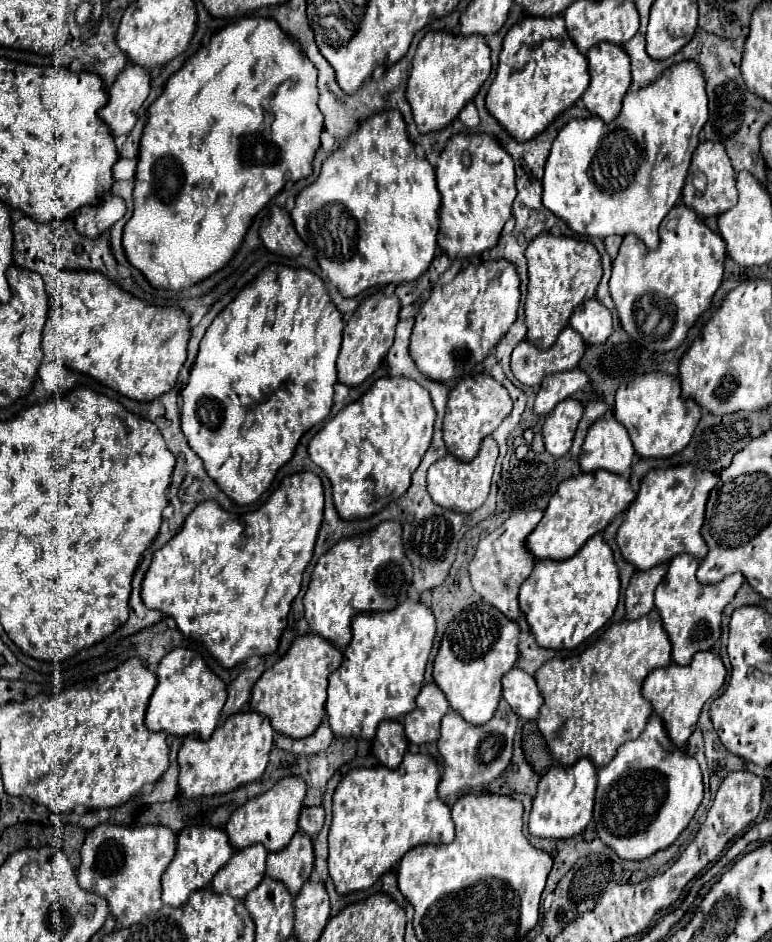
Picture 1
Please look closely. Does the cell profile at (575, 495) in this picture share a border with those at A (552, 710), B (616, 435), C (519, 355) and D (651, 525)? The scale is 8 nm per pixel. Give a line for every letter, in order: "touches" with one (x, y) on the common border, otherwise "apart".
A: apart
B: touches (602, 470)
C: apart
D: touches (631, 503)

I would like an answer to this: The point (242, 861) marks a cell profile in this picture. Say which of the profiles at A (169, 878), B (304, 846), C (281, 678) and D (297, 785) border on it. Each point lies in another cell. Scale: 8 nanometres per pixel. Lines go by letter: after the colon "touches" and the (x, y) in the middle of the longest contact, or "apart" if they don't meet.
A: touches (221, 867)
B: touches (265, 863)
C: apart
D: touches (254, 844)

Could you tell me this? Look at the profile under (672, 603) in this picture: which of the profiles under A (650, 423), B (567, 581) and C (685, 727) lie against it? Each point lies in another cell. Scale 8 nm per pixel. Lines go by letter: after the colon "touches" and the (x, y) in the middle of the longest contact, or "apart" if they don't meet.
A: apart
B: apart
C: touches (691, 657)

